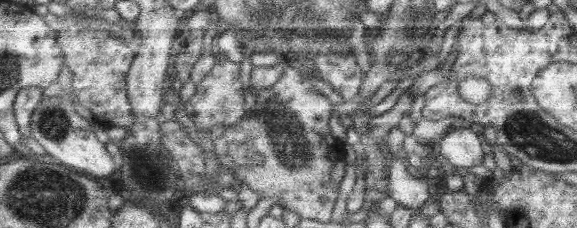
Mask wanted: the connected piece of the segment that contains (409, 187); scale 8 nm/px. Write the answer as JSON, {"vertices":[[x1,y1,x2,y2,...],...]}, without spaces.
{"vertices":[[391,157,391,173,389,173,389,197,403,207,409,209,421,209,425,205,425,201,433,195,433,187,431,183,427,183,427,179,417,179,409,173,407,165,397,159]]}

